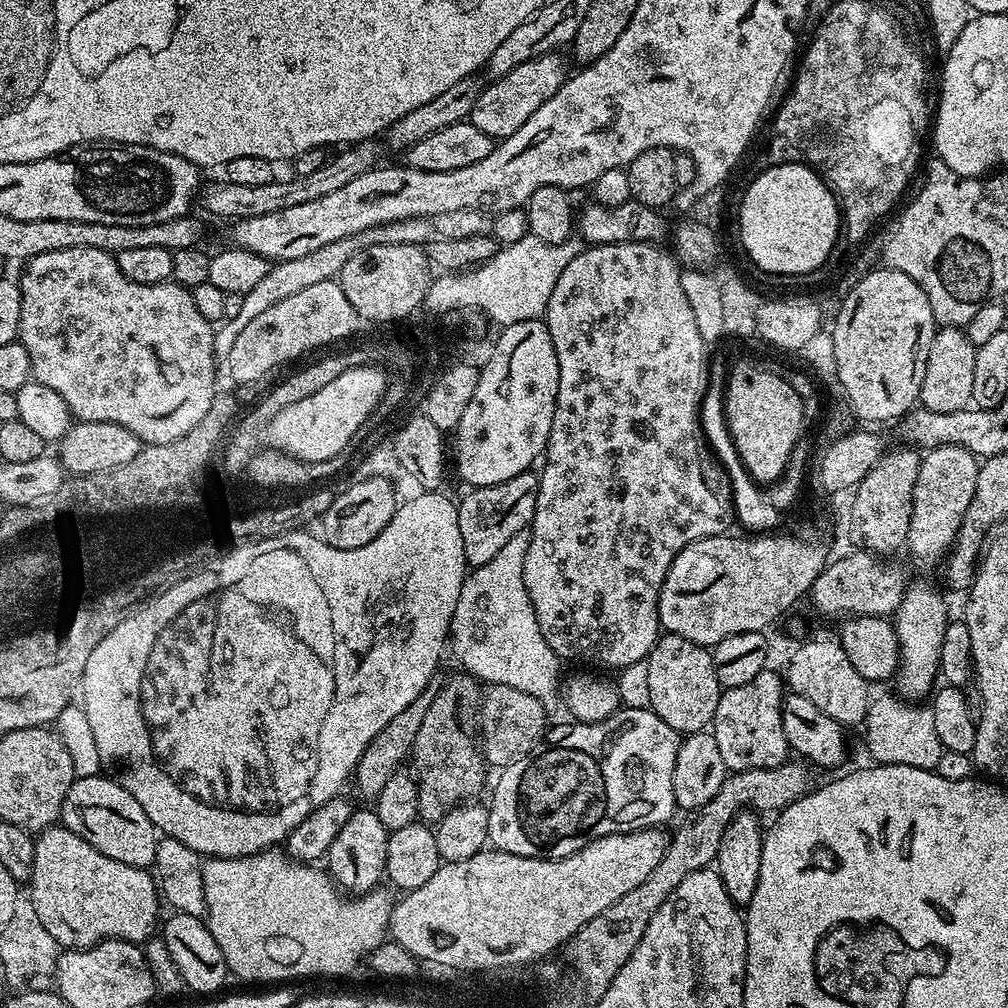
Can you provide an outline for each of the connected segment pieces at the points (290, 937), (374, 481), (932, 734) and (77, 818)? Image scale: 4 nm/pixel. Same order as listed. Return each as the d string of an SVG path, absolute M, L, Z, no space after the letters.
M280 850L255 852L253 856L242 858L208 858L203 861L206 923L210 934L214 934L214 942L222 946L222 954L228 963L228 971L233 977L241 976L244 980L282 980L278 982L292 982L295 976L344 976L355 970L359 964L373 952L378 945L385 943L389 935L389 920L392 917L393 901L381 890L365 892L363 896L345 898L338 891L337 885L323 867L313 866L308 862L292 859L291 856Z
M384 477L357 479L353 483L342 494L335 495L333 504L322 517L322 538L335 549L356 550L369 545L391 522L400 504L394 485Z
M873 695L868 702L868 713L862 725L864 740L868 743L868 752L876 764L897 764L934 770L938 758L945 752L934 726L934 714L931 707L920 702L909 702L899 695Z
M77 776L70 790L66 790L59 823L78 834L78 838L90 842L90 846L106 854L106 858L114 858L114 862L126 862L126 866L151 869L161 839L158 830L154 822L150 822L146 810L142 810L142 802L138 802L130 790L121 786L119 780L108 776Z

